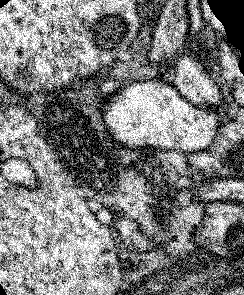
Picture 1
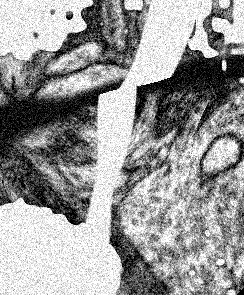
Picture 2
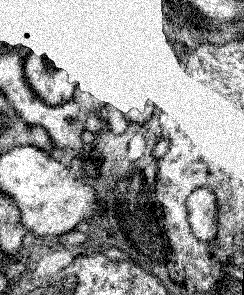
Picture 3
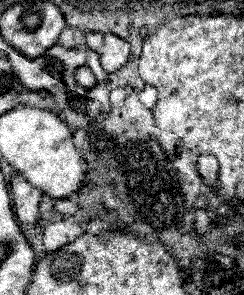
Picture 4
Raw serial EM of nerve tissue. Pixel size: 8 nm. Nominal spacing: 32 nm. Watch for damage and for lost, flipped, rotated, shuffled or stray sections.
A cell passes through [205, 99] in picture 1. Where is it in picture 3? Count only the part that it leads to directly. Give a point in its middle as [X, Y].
[9, 233]

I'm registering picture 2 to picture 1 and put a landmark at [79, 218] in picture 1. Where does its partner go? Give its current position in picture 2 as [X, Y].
[172, 163]

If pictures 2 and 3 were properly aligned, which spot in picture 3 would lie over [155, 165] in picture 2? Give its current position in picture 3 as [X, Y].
[159, 141]

